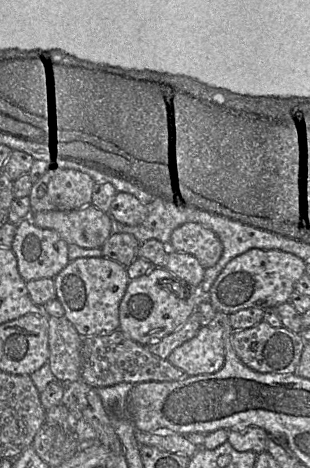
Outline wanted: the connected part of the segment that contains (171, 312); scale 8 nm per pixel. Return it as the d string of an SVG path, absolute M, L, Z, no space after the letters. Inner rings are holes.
M153 268L146 275L130 280L119 307L119 329L137 343L149 345L178 330L203 299L207 296L202 296L200 285L189 286L166 268ZM163 282L172 285L164 289Z

